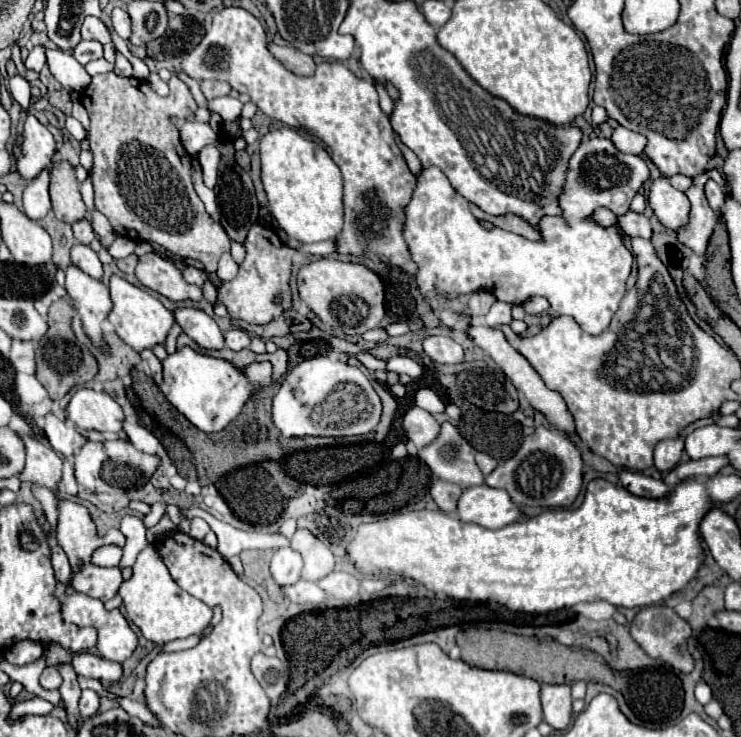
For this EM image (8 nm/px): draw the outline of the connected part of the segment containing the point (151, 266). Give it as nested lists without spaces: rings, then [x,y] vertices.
[[[144,254],[138,258],[136,278],[140,280],[142,286],[174,302],[202,300],[202,290],[198,286],[188,284],[182,278],[182,272],[174,266],[174,262],[158,254]]]

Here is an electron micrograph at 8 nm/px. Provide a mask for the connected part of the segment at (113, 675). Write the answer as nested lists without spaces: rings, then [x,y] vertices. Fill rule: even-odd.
[[[80,652],[72,658],[72,666],[78,676],[84,678],[96,678],[96,680],[106,680],[114,682],[122,676],[122,666],[118,662],[104,660],[100,656],[94,656],[90,652]]]

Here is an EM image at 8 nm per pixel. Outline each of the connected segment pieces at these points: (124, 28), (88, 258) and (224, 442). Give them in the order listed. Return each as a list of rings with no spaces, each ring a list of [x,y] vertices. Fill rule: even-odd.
[[[122,8],[112,10],[112,26],[118,36],[122,36],[124,40],[130,38],[130,18],[128,18],[126,10],[122,10]]]
[[[76,244],[72,250],[70,250],[70,256],[72,256],[72,264],[78,266],[80,270],[84,270],[88,276],[92,278],[102,278],[102,262],[98,258],[98,254],[86,246],[86,244]]]
[[[132,368],[132,380],[134,380],[134,392],[138,394],[142,406],[146,412],[154,414],[158,418],[158,422],[162,422],[164,426],[168,426],[178,438],[184,440],[184,444],[190,448],[190,452],[194,454],[194,464],[198,470],[198,480],[200,484],[210,484],[216,478],[220,478],[222,474],[226,474],[232,468],[244,466],[244,464],[252,464],[252,462],[264,462],[264,460],[280,460],[284,454],[288,454],[288,450],[292,450],[292,438],[280,438],[280,430],[276,430],[276,424],[272,422],[272,412],[270,412],[270,402],[276,394],[276,390],[280,388],[280,382],[274,382],[268,388],[260,388],[244,406],[244,410],[240,412],[240,416],[230,422],[220,434],[206,434],[202,430],[198,430],[196,426],[192,426],[160,392],[160,388],[156,386],[156,382],[146,376],[144,372]]]

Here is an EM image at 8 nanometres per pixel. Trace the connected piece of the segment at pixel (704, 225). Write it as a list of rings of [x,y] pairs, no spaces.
[[[706,170],[704,174],[698,174],[696,178],[692,178],[692,186],[684,192],[692,204],[690,224],[678,230],[678,240],[682,244],[690,246],[698,254],[706,252],[708,238],[712,236],[712,230],[718,222],[714,210],[708,206],[706,194],[704,194],[704,182],[708,182],[708,180],[724,182],[724,178],[720,176],[718,170]]]

